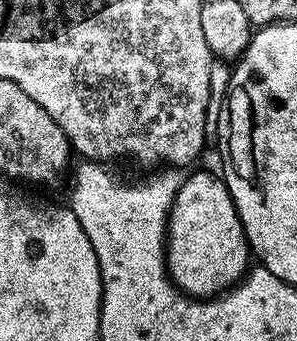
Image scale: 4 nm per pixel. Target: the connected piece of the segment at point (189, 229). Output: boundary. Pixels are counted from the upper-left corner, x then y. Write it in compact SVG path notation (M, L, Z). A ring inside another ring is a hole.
M200 170L181 181L168 216L166 257L172 282L190 298L215 298L231 290L248 273L250 251L246 232L223 177L215 178Z

